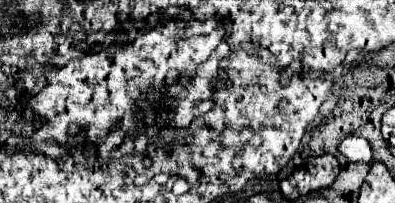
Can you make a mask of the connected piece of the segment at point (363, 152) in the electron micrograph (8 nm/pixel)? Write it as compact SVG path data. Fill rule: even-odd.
M355 134L345 136L339 142L337 152L343 154L347 160L369 160L371 158L371 146L369 146L369 142L363 136L355 136Z

